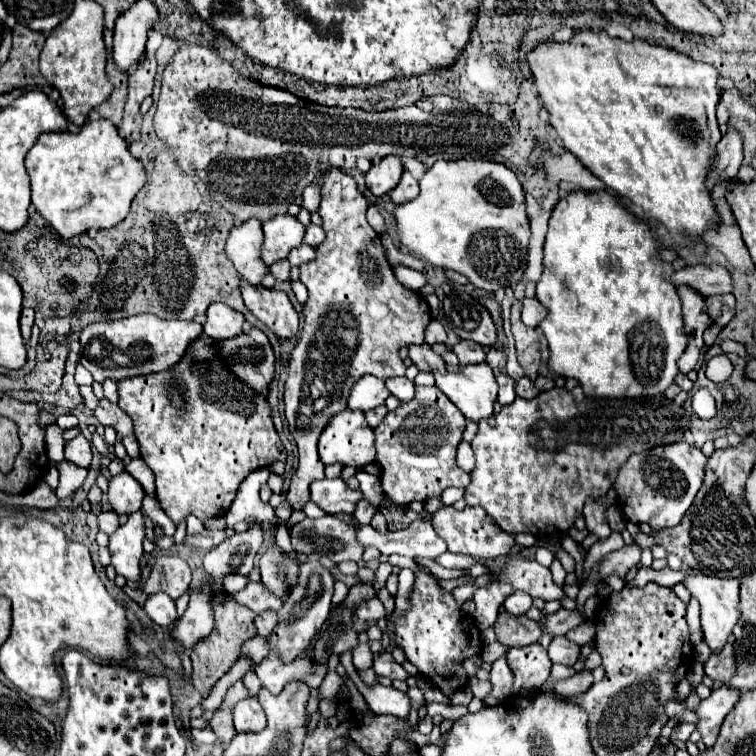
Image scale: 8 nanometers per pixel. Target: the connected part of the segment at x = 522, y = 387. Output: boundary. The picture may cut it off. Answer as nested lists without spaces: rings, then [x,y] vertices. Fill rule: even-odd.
[[[523,376],[521,380],[515,382],[515,392],[517,392],[517,396],[521,396],[521,398],[533,398],[533,396],[539,394],[539,390],[533,386],[533,382],[531,382],[527,376]]]

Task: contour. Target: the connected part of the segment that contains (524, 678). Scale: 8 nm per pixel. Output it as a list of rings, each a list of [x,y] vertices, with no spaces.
[[[539,642],[521,648],[509,648],[505,656],[513,672],[513,694],[531,694],[549,678],[553,664],[547,656],[547,650]]]

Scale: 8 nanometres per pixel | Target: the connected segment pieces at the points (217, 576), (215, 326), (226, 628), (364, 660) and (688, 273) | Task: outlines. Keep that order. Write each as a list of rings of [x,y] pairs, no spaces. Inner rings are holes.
[[[253,524],[249,530],[233,534],[217,548],[209,550],[203,556],[203,568],[213,584],[223,582],[227,574],[243,574],[247,576],[253,568],[253,558],[263,544],[261,524]]]
[[[215,302],[207,308],[207,322],[205,322],[205,336],[213,338],[213,340],[225,340],[225,338],[233,338],[237,334],[243,332],[243,314],[235,312],[233,308],[229,308],[227,304]]]
[[[219,592],[213,596],[213,608],[215,608],[215,630],[211,632],[209,638],[199,642],[191,652],[193,686],[201,692],[201,696],[207,696],[211,692],[211,688],[215,686],[215,682],[233,666],[233,662],[239,656],[241,644],[257,634],[255,626],[253,626],[255,614],[249,608],[243,608],[243,606],[235,604],[233,600],[229,600],[229,596],[225,592]]]
[[[359,642],[351,650],[351,654],[353,654],[353,666],[355,666],[355,670],[365,670],[365,668],[371,668],[373,666],[373,652],[371,652],[369,644]]]
[[[699,264],[699,266],[681,268],[673,272],[671,282],[675,286],[691,286],[705,298],[715,296],[715,294],[727,294],[733,288],[731,274],[719,264],[711,264],[711,266]]]

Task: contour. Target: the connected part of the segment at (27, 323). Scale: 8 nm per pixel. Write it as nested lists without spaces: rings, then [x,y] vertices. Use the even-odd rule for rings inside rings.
[[[23,308],[23,312],[21,312],[21,334],[23,334],[23,338],[31,336],[31,326],[33,326],[33,310]]]

